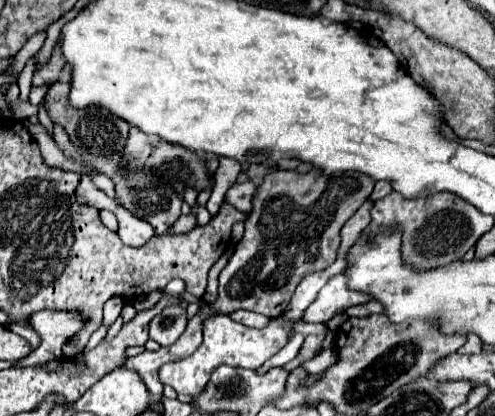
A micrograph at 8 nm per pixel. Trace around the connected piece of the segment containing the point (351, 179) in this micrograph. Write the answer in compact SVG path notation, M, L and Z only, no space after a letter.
M309 170L307 174L295 174L295 172L271 172L263 178L263 184L257 188L255 198L253 198L253 210L249 214L249 218L245 220L245 236L241 238L241 242L235 248L235 254L231 256L231 260L227 262L227 266L221 270L219 274L219 292L217 292L217 300L213 304L207 304L205 308L199 308L199 312L189 320L187 330L181 334L181 338L167 348L159 348L157 352L149 352L145 350L139 356L133 356L125 362L125 368L133 368L139 372L139 376L143 378L145 386L149 388L153 400L163 396L163 384L159 380L159 366L173 362L173 360L181 360L187 358L189 354L193 354L199 346L201 346L201 336L203 336L203 320L211 318L211 316L219 316L219 314L231 314L235 310L253 310L257 314L269 316L269 318L277 318L281 316L293 296L293 290L297 288L297 284L311 272L319 272L323 268L327 268L329 264L335 262L337 250L339 250L339 232L343 228L343 224L355 214L355 210L367 200L367 196L373 190L375 180L371 180L365 174L359 172L335 172L335 174L319 174L315 170Z

